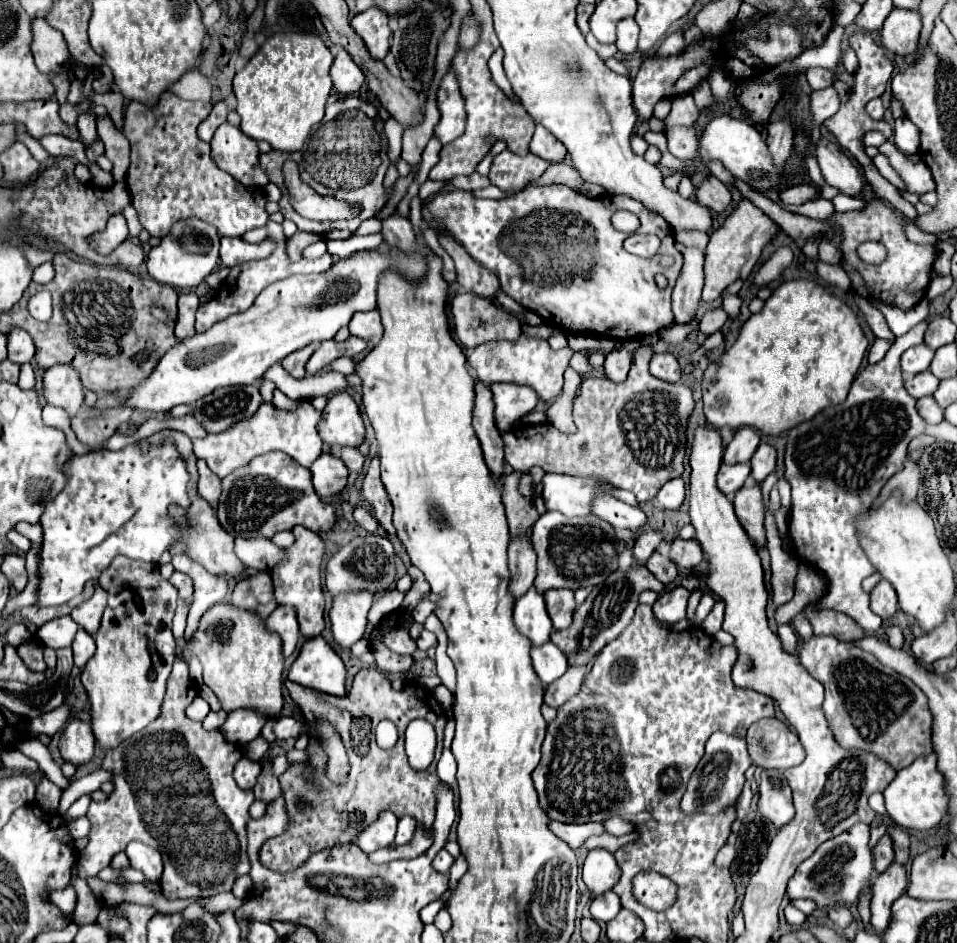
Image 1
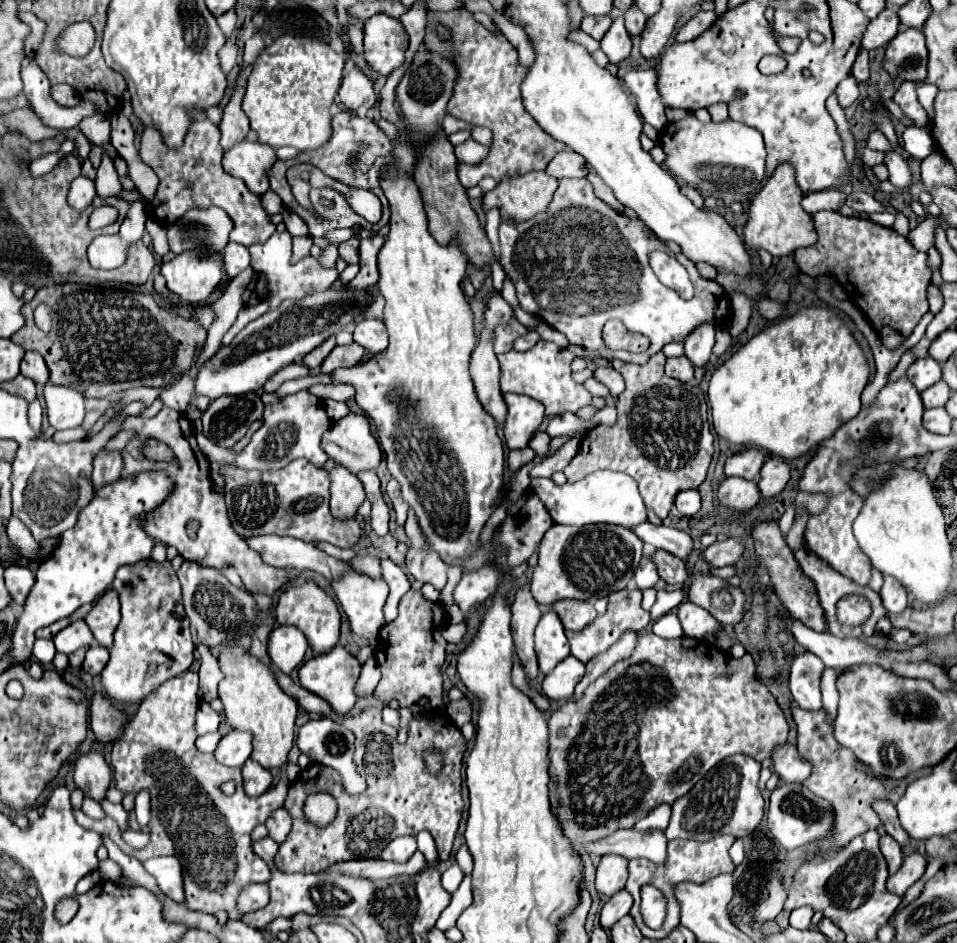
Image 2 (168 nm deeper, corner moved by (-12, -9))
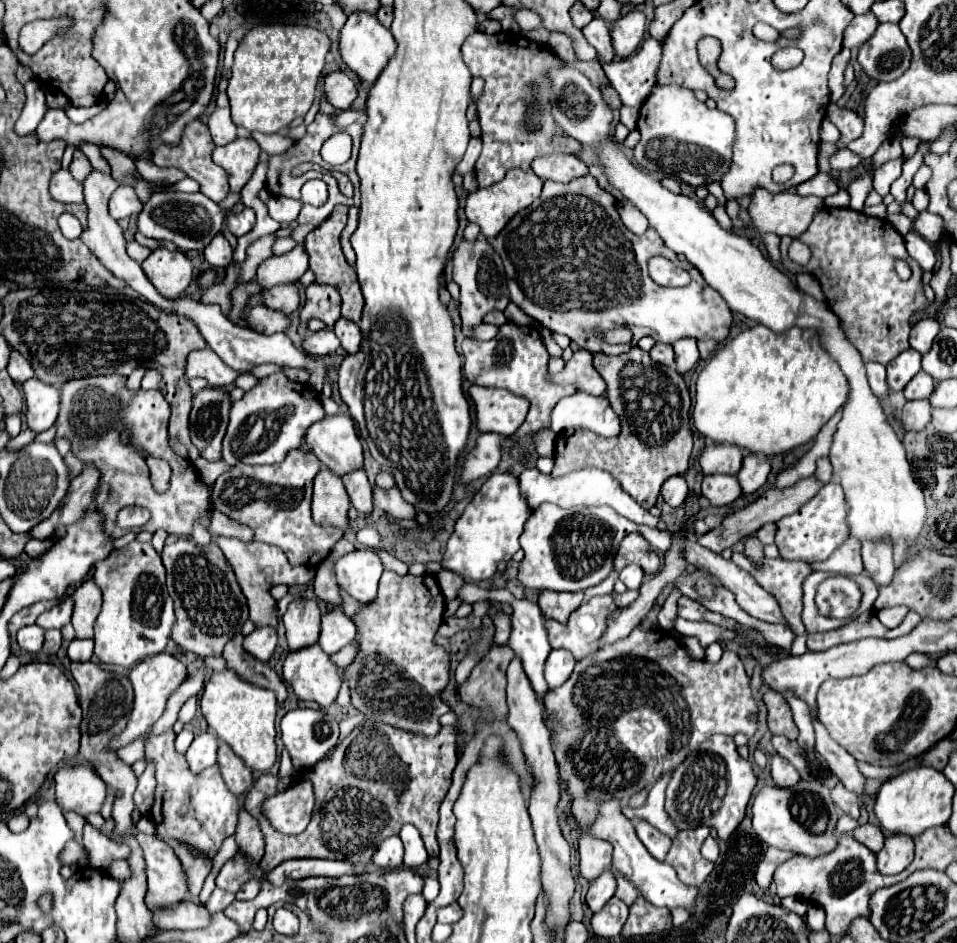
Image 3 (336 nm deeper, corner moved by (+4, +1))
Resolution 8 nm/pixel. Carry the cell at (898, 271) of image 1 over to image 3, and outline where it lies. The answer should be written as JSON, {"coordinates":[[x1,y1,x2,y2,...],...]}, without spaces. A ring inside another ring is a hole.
{"coordinates":[[824,206,814,214,812,224,808,226,808,230,798,240,804,242,812,250,812,258,806,266,792,262,788,258,788,246,790,246,792,238,782,238,780,250,782,250,784,268,792,274,808,272,820,282,830,310,840,318,842,326,848,332,850,342,860,350,860,354,866,362,880,362,886,366,892,358,896,358,900,352,910,348,910,344,908,344,910,316,914,312,926,308,928,302,926,302,924,290,922,290,922,270,908,256,908,252,904,248,904,238,892,228,892,224,888,220,872,218,872,216,866,216,864,212,856,212,852,208,826,208],[896,260,904,260,910,266,910,270,912,270,910,280,898,278]]}

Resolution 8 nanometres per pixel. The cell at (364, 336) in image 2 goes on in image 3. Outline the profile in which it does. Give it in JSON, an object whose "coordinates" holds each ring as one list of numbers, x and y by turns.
{"coordinates":[[340,318,340,320,334,324,334,332,336,332,336,336,340,338,342,348,344,348,348,354,358,352,360,342,362,342,362,332,360,332,360,326,358,326,358,324,354,324,352,320]]}

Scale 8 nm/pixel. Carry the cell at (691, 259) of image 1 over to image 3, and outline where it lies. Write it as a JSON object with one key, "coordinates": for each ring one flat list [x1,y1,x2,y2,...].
{"coordinates":[[680,338,672,344,672,348,674,348,674,354,676,354,676,366,678,366,680,374,688,372,698,362,696,338]]}

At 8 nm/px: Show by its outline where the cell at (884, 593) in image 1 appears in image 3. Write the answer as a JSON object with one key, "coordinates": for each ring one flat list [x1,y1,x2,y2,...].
{"coordinates":[[864,542,862,544,862,560,864,570,876,582,876,586,888,586,894,576,894,560,892,560,892,546,888,542]]}

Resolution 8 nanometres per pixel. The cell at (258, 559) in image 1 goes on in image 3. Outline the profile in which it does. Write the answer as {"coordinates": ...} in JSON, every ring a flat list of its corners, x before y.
{"coordinates":[[212,512,212,524,210,524,212,534,222,534,222,536,234,536,238,540,244,542,252,542,252,530,240,522,234,522,232,518,220,514,220,512]]}

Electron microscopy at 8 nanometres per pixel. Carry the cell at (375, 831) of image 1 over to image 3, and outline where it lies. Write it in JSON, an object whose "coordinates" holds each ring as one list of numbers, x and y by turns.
{"coordinates":[[392,836,392,838,386,838,374,852,372,856,372,864,380,866,380,868,398,868,402,866,402,840,400,836]]}

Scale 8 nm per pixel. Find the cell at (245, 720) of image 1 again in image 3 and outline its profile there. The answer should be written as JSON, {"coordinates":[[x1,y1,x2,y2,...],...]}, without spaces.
{"coordinates":[[204,730,194,738,194,742,190,744,190,748,186,752,186,760,194,774,200,774,204,768,216,764,218,744,220,744,220,740,216,738,216,734,212,730]]}

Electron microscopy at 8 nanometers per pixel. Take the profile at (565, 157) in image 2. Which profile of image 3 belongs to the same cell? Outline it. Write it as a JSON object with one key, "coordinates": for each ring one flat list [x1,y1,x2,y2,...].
{"coordinates":[[546,154,532,162,532,170,542,180,570,182,572,178,588,174,588,166,574,154]]}

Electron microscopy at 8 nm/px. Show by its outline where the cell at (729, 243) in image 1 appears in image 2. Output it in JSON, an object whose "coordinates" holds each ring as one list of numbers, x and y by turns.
{"coordinates":[[790,164,778,166,774,176,764,184,764,188,752,200,748,222,744,226,746,244,754,252,758,248,764,248,772,256,788,256,798,248,814,246,818,242,818,234,812,222,812,214,808,214,800,202,802,202,802,192,796,186,792,166]]}

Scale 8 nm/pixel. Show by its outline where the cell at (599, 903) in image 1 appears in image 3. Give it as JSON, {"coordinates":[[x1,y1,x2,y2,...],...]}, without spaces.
{"coordinates":[[606,870,604,874,600,874,592,884,590,884,590,890,586,894,586,904,592,912,598,912,612,896,614,896,614,890,616,890,616,880,612,876,610,870]]}

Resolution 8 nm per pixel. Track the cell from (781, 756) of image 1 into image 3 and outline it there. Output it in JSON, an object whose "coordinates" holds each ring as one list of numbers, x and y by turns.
{"coordinates":[[772,754,770,774,772,774,774,784,776,786,782,786,782,788,794,786,800,780,800,774,796,774,794,766,786,758,780,758,780,754]]}

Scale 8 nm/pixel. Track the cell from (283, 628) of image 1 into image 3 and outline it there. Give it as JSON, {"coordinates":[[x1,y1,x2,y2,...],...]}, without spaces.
{"coordinates":[[262,626,256,628,252,634,244,638,244,648,254,656,260,658,262,662,268,662,278,646,278,632,272,626]]}

